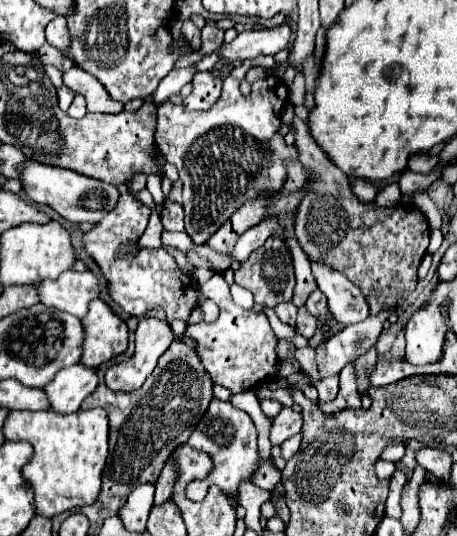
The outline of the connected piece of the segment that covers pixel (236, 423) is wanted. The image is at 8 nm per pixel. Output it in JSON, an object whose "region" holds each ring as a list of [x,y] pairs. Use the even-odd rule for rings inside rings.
{"region":[[[218,398],[210,400],[210,406],[202,420],[198,422],[196,430],[190,434],[188,444],[196,450],[208,452],[214,460],[214,472],[209,474],[206,480],[196,481],[193,484],[193,494],[189,495],[189,484],[186,488],[186,496],[192,501],[202,501],[207,494],[210,485],[218,484],[218,488],[224,488],[228,496],[238,498],[238,484],[242,480],[250,480],[252,470],[258,462],[258,448],[256,448],[256,428],[250,416],[238,408],[234,408],[230,402],[222,402]]]}

